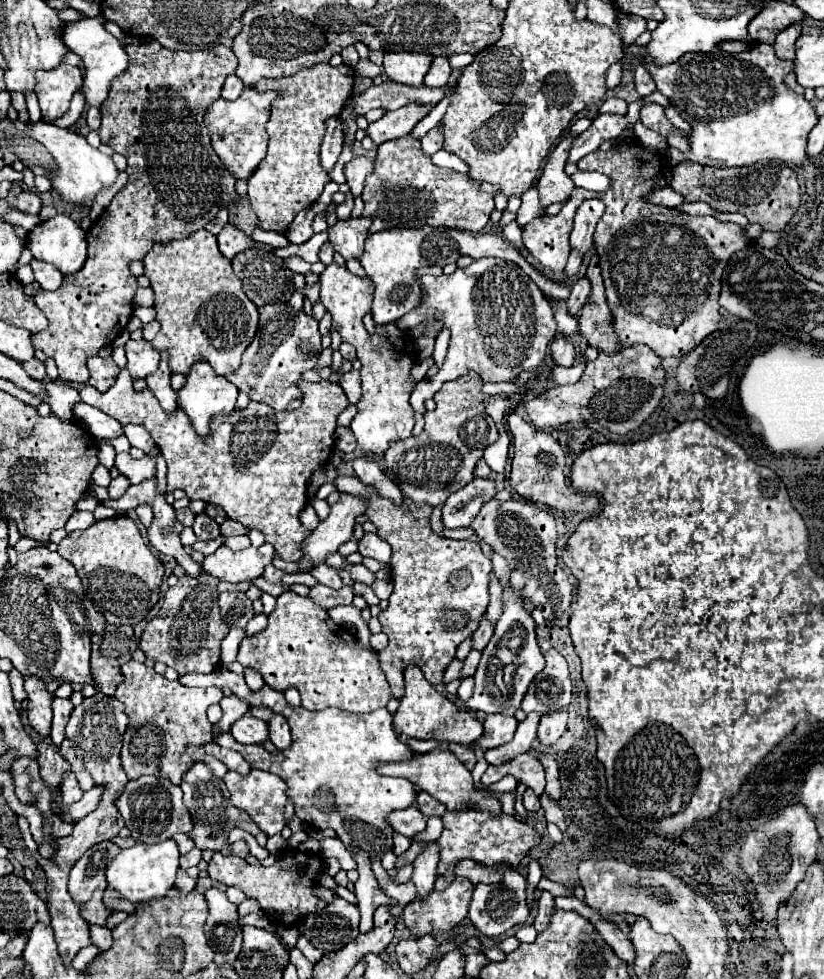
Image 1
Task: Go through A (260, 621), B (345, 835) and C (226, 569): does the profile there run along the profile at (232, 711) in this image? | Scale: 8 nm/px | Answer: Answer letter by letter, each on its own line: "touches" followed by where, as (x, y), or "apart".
A: apart
B: touches (240, 698)
C: apart

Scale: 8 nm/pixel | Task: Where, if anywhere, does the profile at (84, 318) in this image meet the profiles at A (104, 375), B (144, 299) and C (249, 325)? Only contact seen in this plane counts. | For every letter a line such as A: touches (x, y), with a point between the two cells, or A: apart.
A: touches (87, 366)
B: touches (132, 298)
C: touches (170, 241)

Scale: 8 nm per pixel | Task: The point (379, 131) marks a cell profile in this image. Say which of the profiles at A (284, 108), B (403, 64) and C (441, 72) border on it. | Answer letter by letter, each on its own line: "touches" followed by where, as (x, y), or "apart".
A: apart
B: apart
C: apart

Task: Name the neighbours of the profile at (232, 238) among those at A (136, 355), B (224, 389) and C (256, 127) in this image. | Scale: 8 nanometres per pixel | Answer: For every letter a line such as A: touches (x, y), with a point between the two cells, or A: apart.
A: apart
B: apart
C: apart

